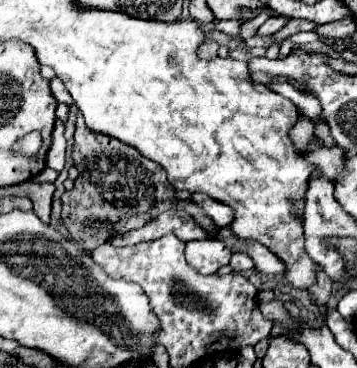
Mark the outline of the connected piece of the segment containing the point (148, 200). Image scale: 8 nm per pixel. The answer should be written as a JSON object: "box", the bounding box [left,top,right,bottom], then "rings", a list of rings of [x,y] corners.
{"box":[62,114,182,252],"rings":[[[76,114],[76,132],[74,132],[74,166],[78,168],[78,178],[74,188],[62,194],[62,222],[70,236],[88,252],[104,242],[106,236],[92,234],[84,230],[88,220],[104,218],[116,224],[118,232],[128,232],[142,228],[158,214],[180,208],[182,202],[174,198],[174,186],[166,178],[166,170],[142,156],[136,148],[86,128],[82,114]]]}

